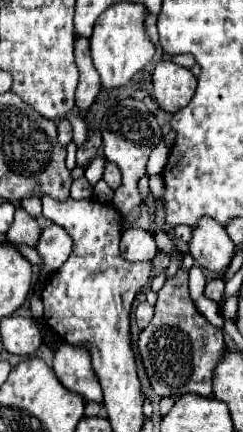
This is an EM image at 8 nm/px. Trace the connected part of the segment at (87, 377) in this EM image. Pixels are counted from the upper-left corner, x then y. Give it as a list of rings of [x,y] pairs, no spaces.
[[[61,343],[55,351],[53,371],[67,391],[81,395],[87,403],[101,403],[101,387],[91,367],[91,357],[85,347],[71,347]]]

